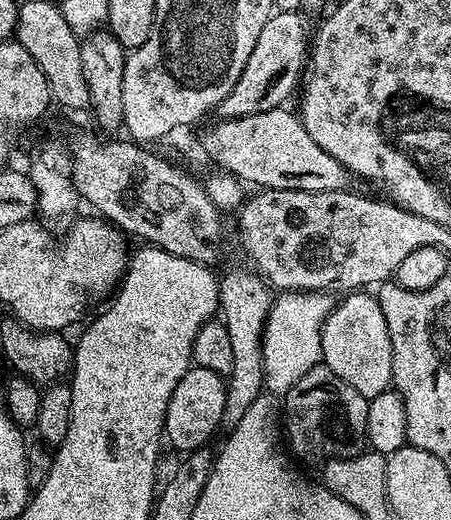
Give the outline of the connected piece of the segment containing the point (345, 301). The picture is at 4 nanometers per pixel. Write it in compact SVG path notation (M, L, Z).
M354 290L343 295L335 303L330 312L330 317L322 327L322 359L321 363L326 365L336 378L344 378L352 390L360 390L360 394L366 400L371 400L387 391L391 387L394 375L392 374L392 338L388 334L388 322L384 322L384 314L378 305L377 295L366 290Z

